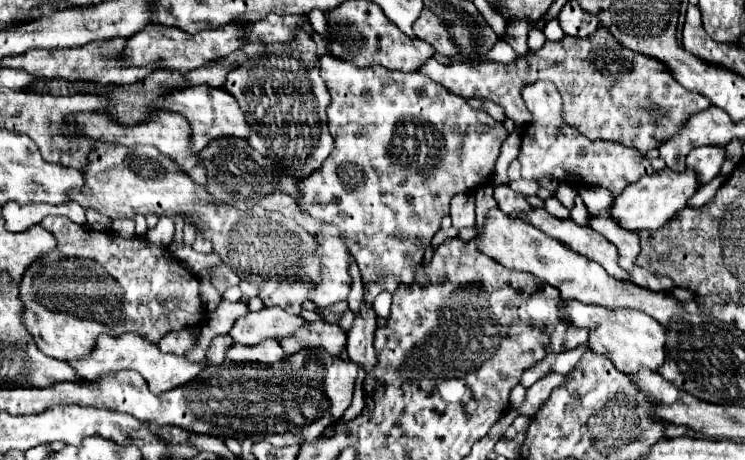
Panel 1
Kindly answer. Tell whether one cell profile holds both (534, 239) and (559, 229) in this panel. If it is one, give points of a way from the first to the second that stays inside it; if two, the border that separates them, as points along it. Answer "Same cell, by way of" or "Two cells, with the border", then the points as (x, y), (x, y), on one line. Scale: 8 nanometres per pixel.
Two cells, with the border (517, 218), (525, 219), (541, 230), (541, 232), (547, 234), (547, 236), (558, 240), (563, 246), (568, 246), (569, 250), (576, 252)

